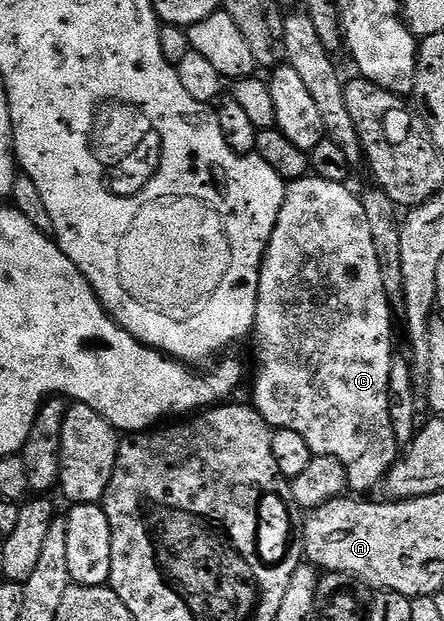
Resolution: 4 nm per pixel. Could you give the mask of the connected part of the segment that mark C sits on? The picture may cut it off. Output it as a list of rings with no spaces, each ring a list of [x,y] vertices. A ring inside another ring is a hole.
[[[315,175],[299,177],[297,181],[291,182],[284,190],[284,202],[282,203],[282,211],[278,211],[278,223],[274,223],[274,231],[270,235],[270,243],[264,252],[264,262],[260,268],[260,278],[258,279],[258,299],[256,300],[256,327],[254,330],[254,338],[256,337],[256,386],[252,389],[251,400],[254,402],[254,408],[266,419],[266,423],[271,425],[273,429],[293,429],[298,431],[298,435],[302,435],[302,439],[306,439],[306,443],[310,443],[313,454],[317,457],[322,455],[330,455],[336,457],[338,463],[342,463],[342,467],[346,467],[346,475],[348,476],[348,489],[355,491],[357,494],[364,495],[367,489],[372,489],[383,482],[385,474],[391,469],[398,456],[398,446],[396,436],[394,435],[394,427],[390,427],[390,403],[388,402],[388,388],[390,387],[390,363],[394,356],[392,350],[392,320],[394,314],[392,308],[388,305],[386,299],[386,291],[382,287],[382,270],[378,268],[378,254],[374,251],[374,242],[370,236],[370,223],[366,220],[366,211],[362,211],[362,203],[359,196],[348,190],[347,184],[338,182],[327,182]]]

